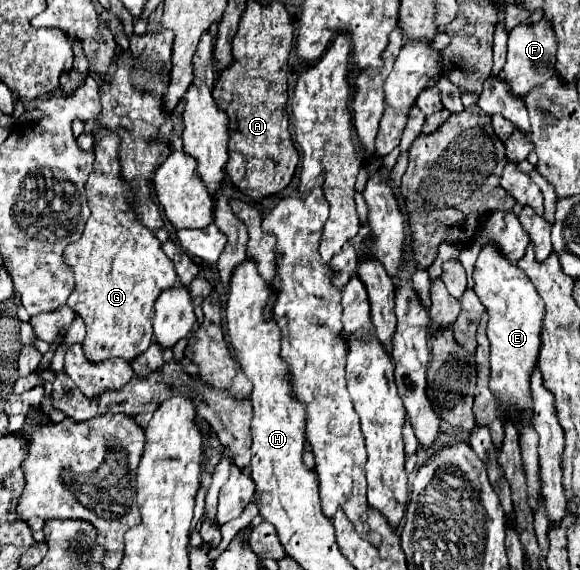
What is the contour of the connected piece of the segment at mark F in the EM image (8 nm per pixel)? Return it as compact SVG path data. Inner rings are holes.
M541 20L539 24L519 24L511 30L509 34L509 46L507 46L507 62L501 70L503 82L507 82L509 90L517 98L525 98L535 86L541 86L551 74L555 74L555 50L557 50L557 40L555 32L551 28L551 22Z

